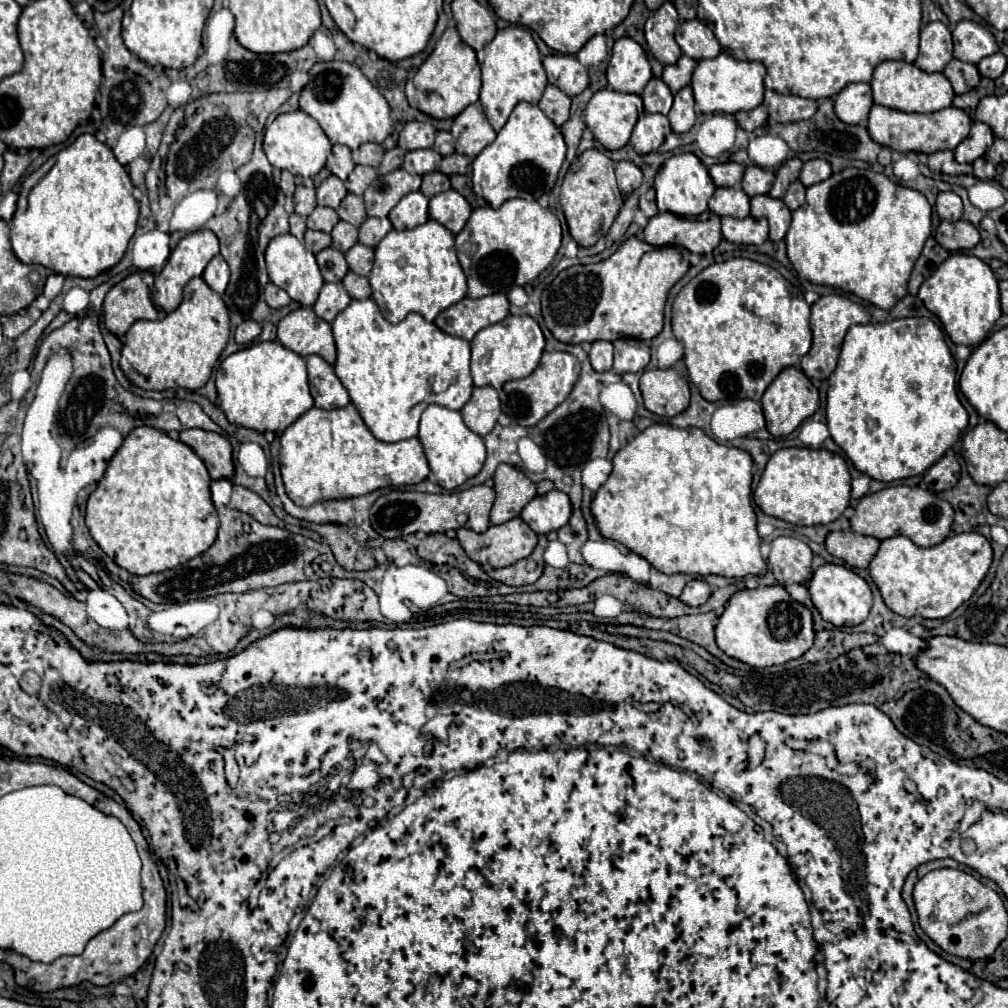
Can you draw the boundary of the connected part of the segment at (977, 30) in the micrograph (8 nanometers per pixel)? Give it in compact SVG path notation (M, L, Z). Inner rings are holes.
M960 21L954 31L954 57L966 63L978 63L980 59L998 53L998 43L994 39L994 35L974 23L974 21Z

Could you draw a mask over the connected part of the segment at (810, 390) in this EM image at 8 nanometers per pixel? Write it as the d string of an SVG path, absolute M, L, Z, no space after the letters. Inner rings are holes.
M788 367L780 371L780 375L770 383L766 393L762 395L762 407L766 415L766 429L772 435L790 435L804 419L812 417L818 409L818 389L810 383L810 379L796 367Z

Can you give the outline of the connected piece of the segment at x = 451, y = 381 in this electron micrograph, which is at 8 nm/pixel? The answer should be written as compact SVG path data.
M372 299L352 301L332 323L334 341L338 349L338 359L334 371L342 385L348 389L350 399L372 435L386 443L396 443L402 439L416 437L418 419L426 405L438 403L446 409L462 409L472 395L474 383L470 377L470 343L462 337L448 335L440 331L434 323L426 321L418 313L410 313L404 321L392 325L388 323L378 305Z

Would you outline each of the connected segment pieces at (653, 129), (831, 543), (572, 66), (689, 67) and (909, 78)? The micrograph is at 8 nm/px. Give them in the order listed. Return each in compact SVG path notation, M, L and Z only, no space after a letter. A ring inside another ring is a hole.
M646 113L638 119L632 137L630 137L630 145L640 153L652 153L656 151L666 137L666 127L670 127L667 116L660 113Z
M832 531L824 545L830 555L840 557L850 567L868 567L868 563L878 553L880 541L876 537L858 535L854 531Z
M546 55L544 69L548 73L548 83L562 89L566 95L574 97L588 87L588 69L574 55Z
M682 55L674 65L668 65L664 67L664 73L662 73L662 79L664 83L674 91L678 93L682 87L690 85L690 77L692 77L692 71L696 67L696 61Z
M882 61L876 67L870 85L874 93L874 103L904 113L930 113L944 109L952 105L952 99L956 95L950 87L950 81L942 73L926 73L906 61Z

